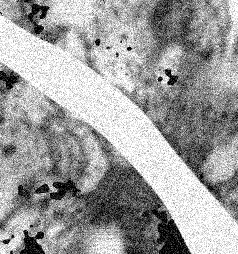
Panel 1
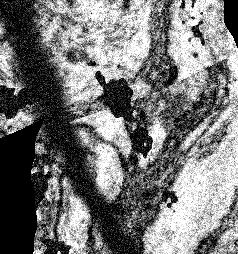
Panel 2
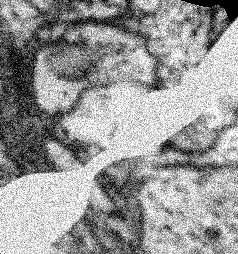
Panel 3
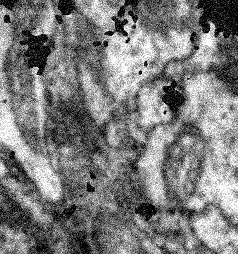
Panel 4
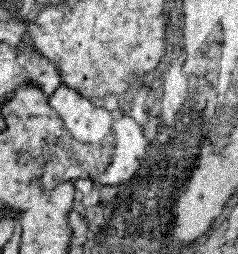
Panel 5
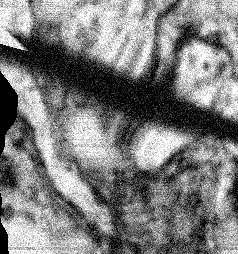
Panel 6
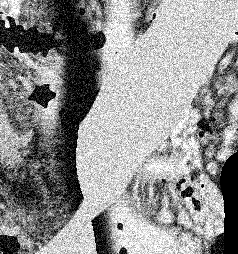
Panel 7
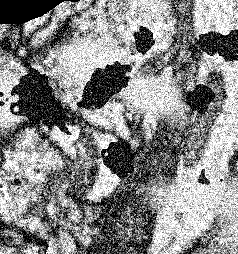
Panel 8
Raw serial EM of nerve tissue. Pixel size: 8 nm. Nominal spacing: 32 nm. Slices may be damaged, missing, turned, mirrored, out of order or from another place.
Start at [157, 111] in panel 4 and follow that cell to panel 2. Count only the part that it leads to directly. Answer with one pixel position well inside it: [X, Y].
[110, 126]

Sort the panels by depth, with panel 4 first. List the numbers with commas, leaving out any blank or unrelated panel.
4, 1, 7, 6, 5, 8, 3, 2

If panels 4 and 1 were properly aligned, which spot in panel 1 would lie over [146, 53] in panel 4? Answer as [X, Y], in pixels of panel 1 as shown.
[109, 13]

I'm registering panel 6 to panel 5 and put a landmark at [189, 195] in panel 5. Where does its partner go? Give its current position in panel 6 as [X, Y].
[98, 203]

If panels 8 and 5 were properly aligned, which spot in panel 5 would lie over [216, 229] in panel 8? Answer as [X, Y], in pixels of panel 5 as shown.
[231, 212]

